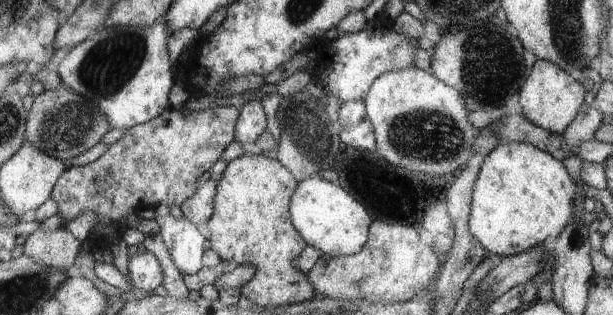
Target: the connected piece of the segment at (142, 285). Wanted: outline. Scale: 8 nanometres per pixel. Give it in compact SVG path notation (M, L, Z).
M138 252L128 264L128 275L138 292L154 294L155 288L163 282L161 264L151 252Z

